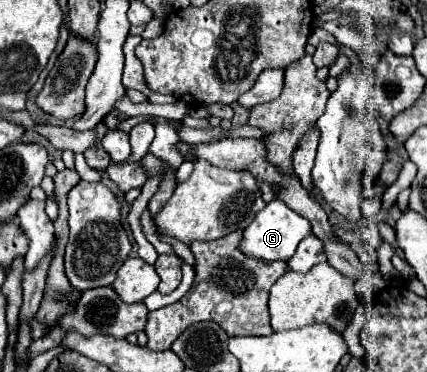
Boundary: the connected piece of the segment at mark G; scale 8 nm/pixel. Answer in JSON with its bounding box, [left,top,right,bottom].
[240,201,312,261]

